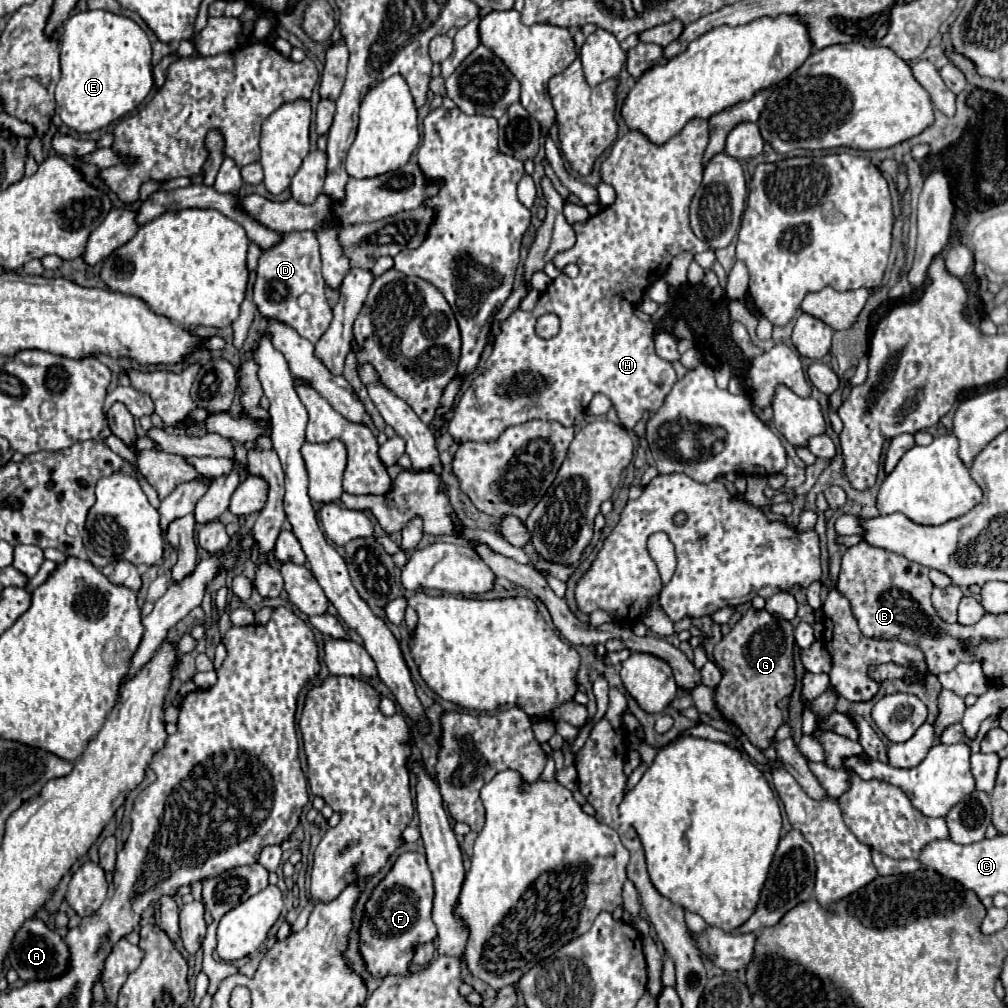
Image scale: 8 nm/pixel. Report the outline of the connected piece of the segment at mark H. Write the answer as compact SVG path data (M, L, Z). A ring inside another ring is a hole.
M692 119L692 121L688 121L688 125L686 125L678 135L674 135L668 143L664 143L664 145L654 145L654 143L650 143L644 135L634 133L634 131L626 133L624 137L620 137L620 139L614 143L614 147L610 149L608 159L602 161L600 179L602 179L604 183L608 183L608 185L614 187L614 191L616 191L616 201L614 201L610 207L604 207L602 211L598 211L596 215L592 215L590 219L586 219L584 223L574 223L574 225L572 225L574 231L576 231L576 243L574 243L574 247L568 249L568 251L562 251L560 255L556 255L556 259L552 259L554 265L556 265L558 269L562 269L562 267L568 265L568 263L576 263L578 269L580 269L578 277L572 279L572 277L568 277L568 275L562 273L562 275L556 277L556 279L548 285L548 289L540 295L540 299L538 299L538 303L536 303L536 307L534 307L532 311L526 313L526 311L520 311L520 309L518 309L516 313L512 313L512 315L506 319L506 323L502 325L500 335L494 339L494 347L492 347L490 357L488 357L486 363L484 363L484 371L482 371L478 377L474 377L474 379L470 381L470 385L466 387L466 391L460 395L460 399L458 399L458 403L456 403L454 415L452 415L450 423L448 423L448 433L454 437L454 441L494 441L506 427L520 425L520 423L526 423L526 421L532 421L532 419L560 421L562 425L570 427L570 425L574 423L576 415L582 413L582 411L590 405L590 401L592 401L592 397L594 397L596 393L602 393L602 395L610 397L614 409L618 411L620 423L622 423L626 429L632 429L632 427L644 417L644 413L656 413L656 411L664 405L664 399L668 397L668 391L672 391L672 387L674 387L674 383L678 381L678 377L676 377L674 365L668 363L666 359L660 359L660 357L656 355L656 351L654 351L654 323L652 323L652 321L642 321L642 319L638 319L634 311L636 311L638 303L642 301L644 291L646 291L660 275L666 273L666 269L668 269L670 261L674 259L674 255L684 253L684 251L690 251L690 253L696 255L696 253L702 253L702 251L708 251L708 249L710 249L708 243L700 241L700 239L692 233L690 223L688 223L688 207L690 207L690 201L692 201L692 197L694 197L694 193L696 193L696 187L702 183L702 157L704 157L706 145L708 145L708 121L704 121L704 119ZM544 313L554 313L554 315L560 317L560 331L558 331L558 335L554 335L554 337L550 337L550 339L542 339L542 337L536 333L536 321L538 321Z

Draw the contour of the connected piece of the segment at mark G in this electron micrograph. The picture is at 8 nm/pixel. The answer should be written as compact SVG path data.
M748 609L742 619L732 627L732 631L722 637L722 641L714 649L714 661L724 671L722 681L714 689L716 695L716 709L720 715L730 723L738 725L740 731L750 739L752 745L758 749L768 749L774 741L774 735L778 727L784 723L782 709L778 707L778 701L784 697L790 697L796 685L796 673L794 673L794 637L792 637L792 623L784 619L772 617L768 611L756 611Z

